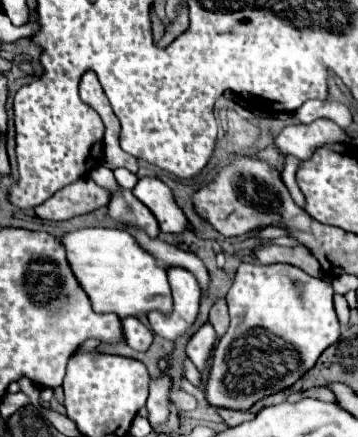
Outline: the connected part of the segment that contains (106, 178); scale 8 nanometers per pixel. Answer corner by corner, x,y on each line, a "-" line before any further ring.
99,166
99,168
91,170
91,172
89,172
89,178
91,178
97,186
103,186
105,190
109,190
111,196
113,196
117,190
121,190
121,186
117,184
113,172
111,172
109,168
105,168
105,166

